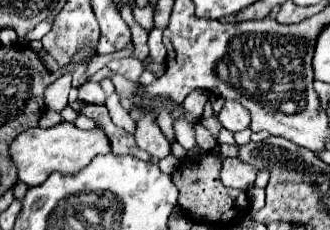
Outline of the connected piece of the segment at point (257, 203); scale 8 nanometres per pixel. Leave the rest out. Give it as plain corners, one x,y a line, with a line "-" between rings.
252,187
247,191
250,196
250,208
252,210
260,210
265,205
265,189

